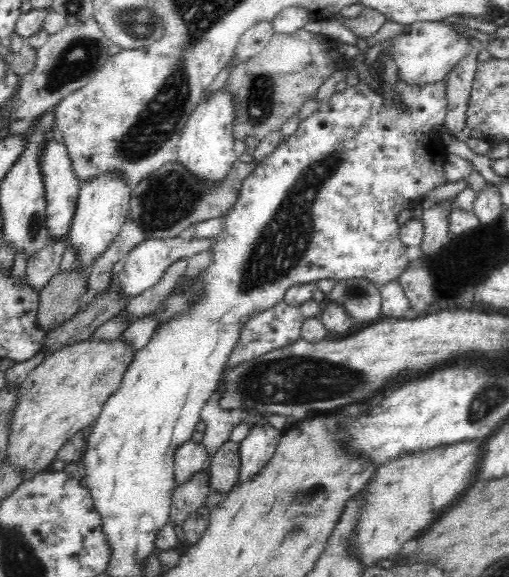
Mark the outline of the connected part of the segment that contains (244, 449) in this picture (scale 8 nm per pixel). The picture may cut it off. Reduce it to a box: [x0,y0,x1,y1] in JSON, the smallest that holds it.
[236,425,284,485]

